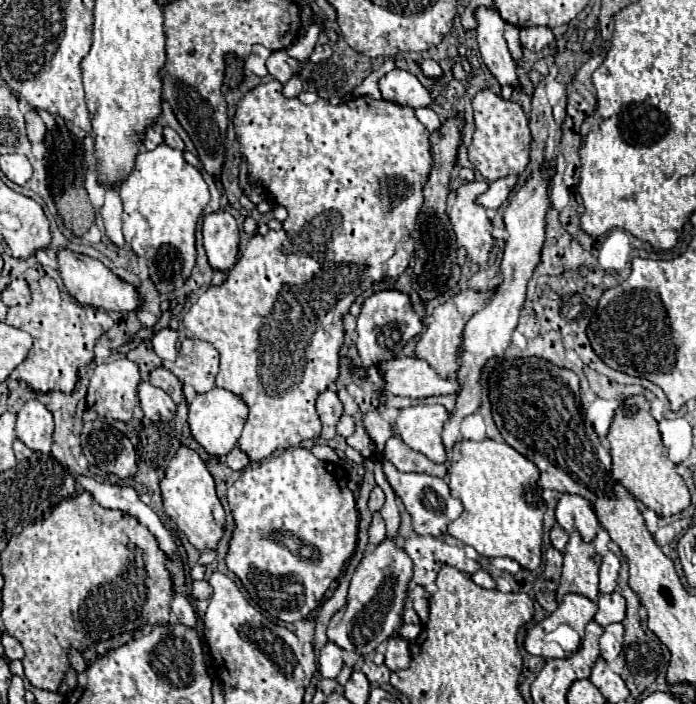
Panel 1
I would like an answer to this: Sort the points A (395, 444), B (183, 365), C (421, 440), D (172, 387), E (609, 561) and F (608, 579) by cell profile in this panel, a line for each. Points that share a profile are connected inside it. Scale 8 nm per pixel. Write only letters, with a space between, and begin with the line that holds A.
A
B
C
D
E F

